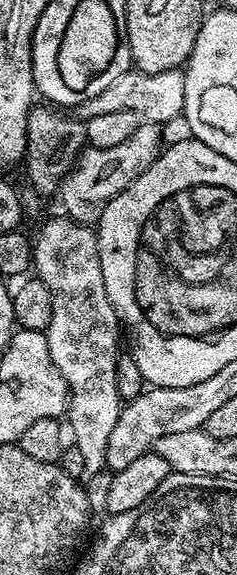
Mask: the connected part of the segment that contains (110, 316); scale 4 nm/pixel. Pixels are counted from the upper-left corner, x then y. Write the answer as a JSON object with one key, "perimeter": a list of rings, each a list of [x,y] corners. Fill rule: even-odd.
{"perimeter":[[[66,216],[47,222],[35,236],[32,248],[33,269],[36,276],[50,291],[53,312],[45,332],[49,341],[49,353],[53,363],[65,378],[68,390],[67,425],[75,439],[73,447],[84,458],[83,479],[89,481],[106,468],[108,443],[117,418],[123,408],[123,400],[117,393],[116,361],[121,354],[119,331],[121,324],[108,301],[104,279],[101,277],[98,234],[86,224]]]}

